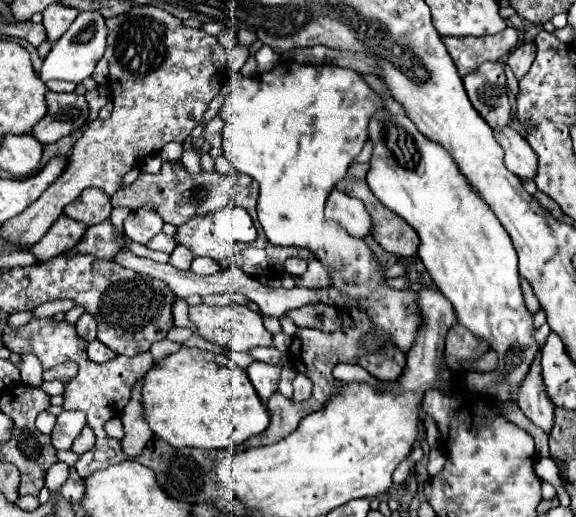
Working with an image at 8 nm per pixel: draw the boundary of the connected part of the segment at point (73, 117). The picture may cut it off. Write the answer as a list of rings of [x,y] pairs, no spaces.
[[[46,93],[48,111],[40,123],[32,127],[32,135],[44,143],[56,143],[58,139],[78,131],[88,119],[86,97],[76,93]]]

